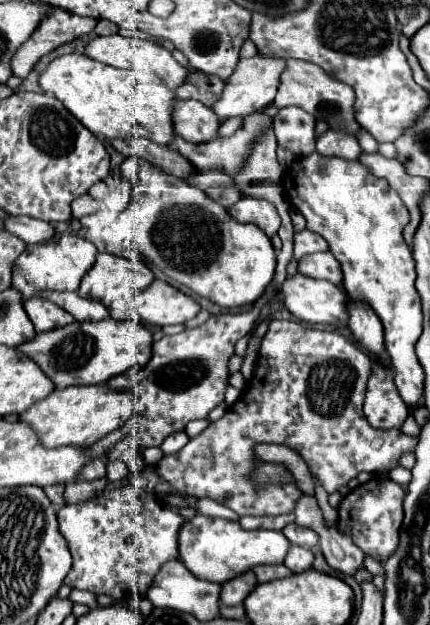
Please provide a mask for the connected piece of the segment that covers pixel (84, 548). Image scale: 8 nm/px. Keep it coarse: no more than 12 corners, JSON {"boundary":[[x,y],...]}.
{"boundary":[[134,484],[58,510],[64,582],[144,598],[182,516]]}

